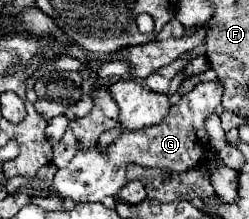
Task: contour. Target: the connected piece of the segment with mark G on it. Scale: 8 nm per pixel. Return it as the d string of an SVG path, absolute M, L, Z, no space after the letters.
M218 81L198 83L188 95L180 99L178 105L172 105L168 117L156 125L142 131L122 129L122 137L108 147L108 153L102 155L98 149L78 153L66 169L58 169L54 177L54 189L64 197L70 197L74 203L96 203L108 195L116 195L125 185L124 167L128 163L138 163L142 167L158 167L170 173L184 173L202 163L204 151L210 149L210 137L204 127L206 119L216 111L222 97L222 85Z

